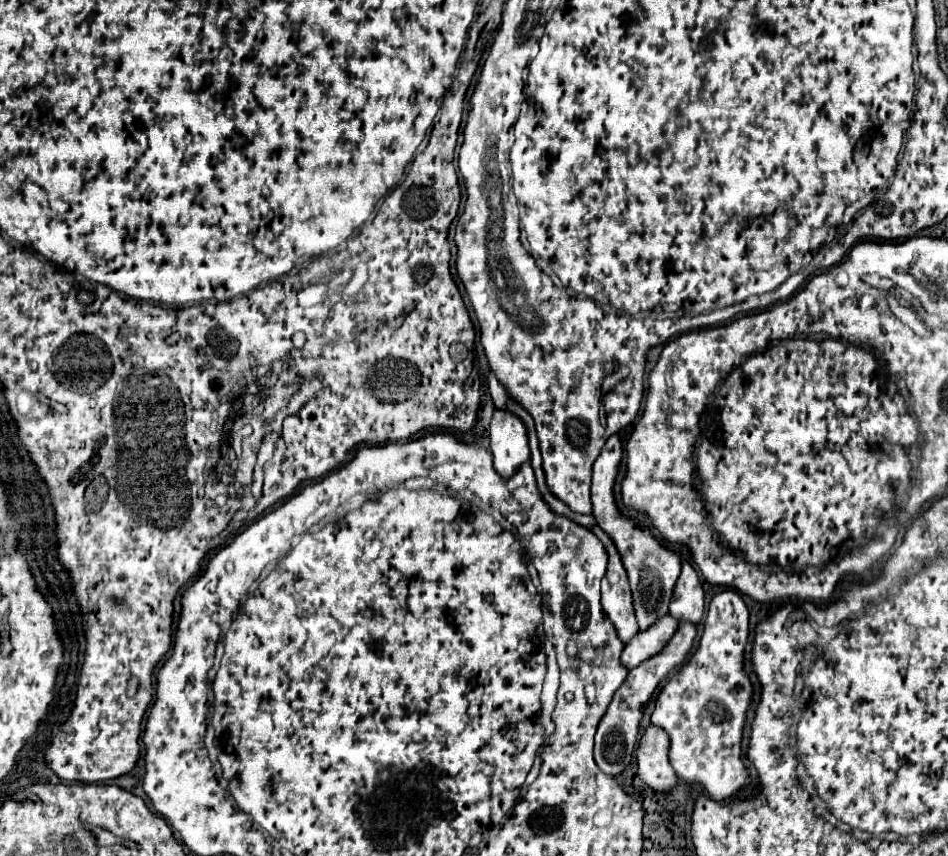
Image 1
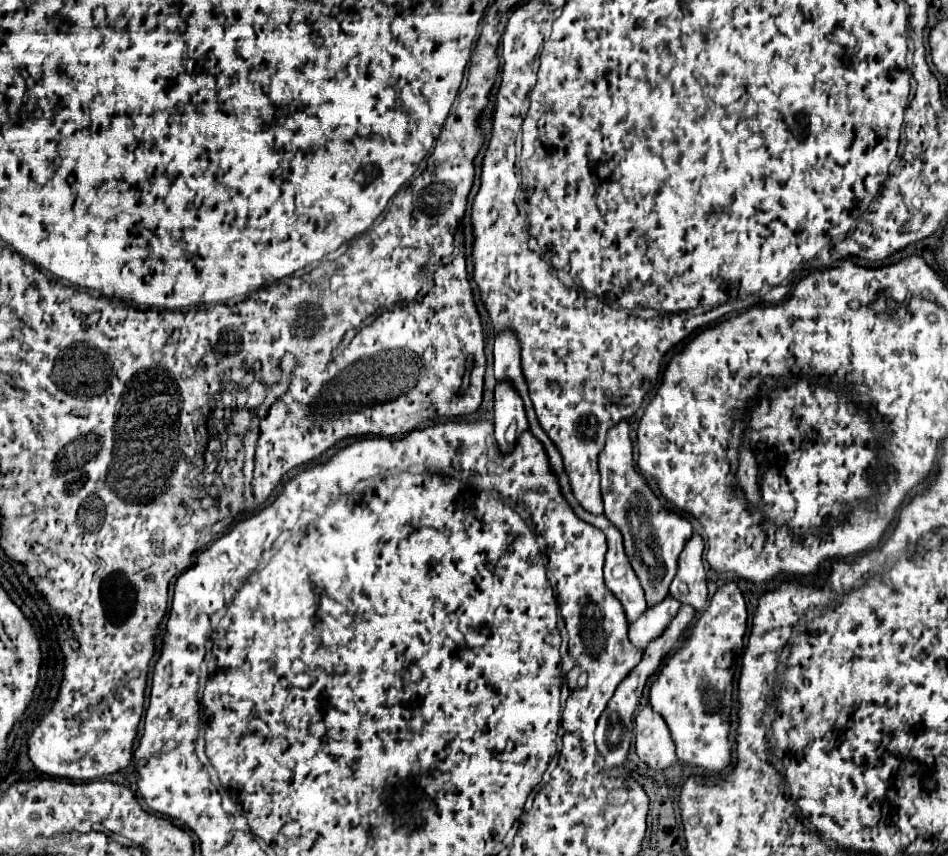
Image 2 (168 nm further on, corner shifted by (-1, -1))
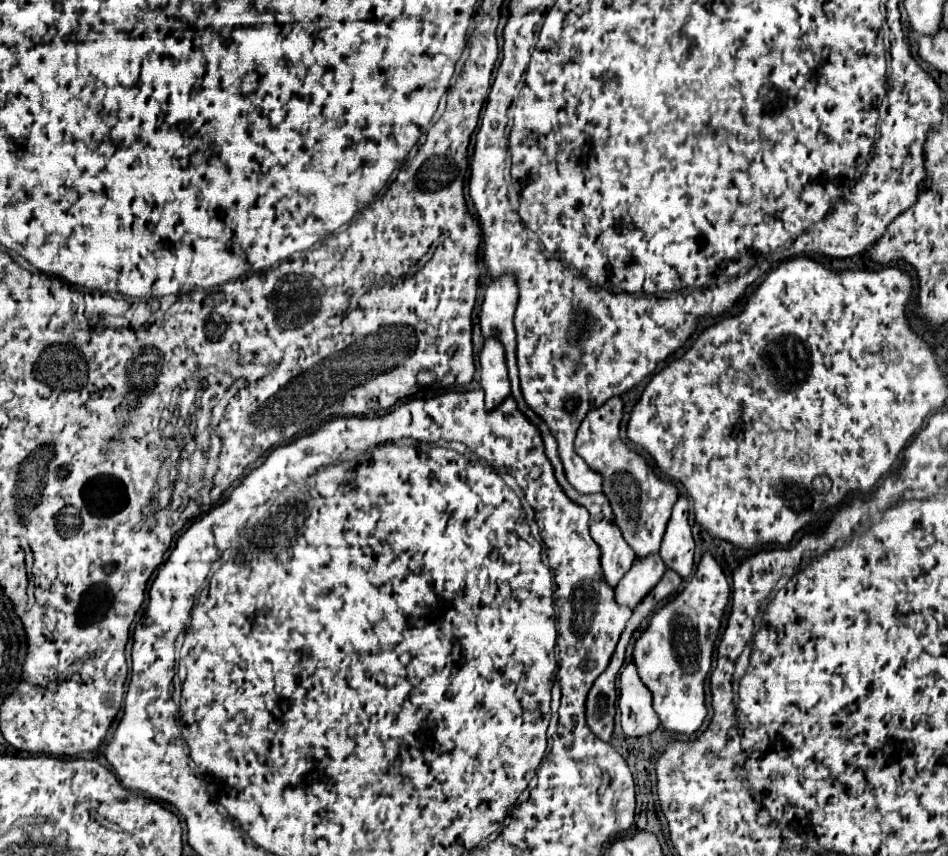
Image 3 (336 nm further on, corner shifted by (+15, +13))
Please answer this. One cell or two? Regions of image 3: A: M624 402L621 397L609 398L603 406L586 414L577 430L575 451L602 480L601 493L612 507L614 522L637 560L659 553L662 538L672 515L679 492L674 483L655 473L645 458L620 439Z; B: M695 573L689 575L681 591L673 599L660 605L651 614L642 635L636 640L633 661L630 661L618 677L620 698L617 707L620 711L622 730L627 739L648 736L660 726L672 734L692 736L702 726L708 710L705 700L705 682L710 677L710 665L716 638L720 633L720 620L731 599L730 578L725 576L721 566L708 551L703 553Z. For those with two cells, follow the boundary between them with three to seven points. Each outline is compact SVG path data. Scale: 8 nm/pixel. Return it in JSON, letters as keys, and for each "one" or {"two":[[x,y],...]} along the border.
{"A":"one","B":{"two":[[634,660],[639,679],[650,693],[652,708],[660,723]]}}

